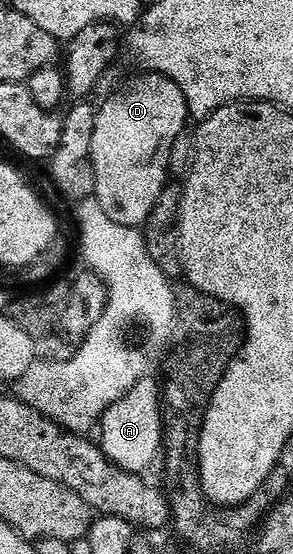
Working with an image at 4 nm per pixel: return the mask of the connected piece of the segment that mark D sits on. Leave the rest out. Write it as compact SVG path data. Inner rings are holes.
M146 71L143 74L143 77L136 78L131 85L123 84L112 96L101 102L96 131L92 135L92 163L96 175L94 197L113 221L135 227L145 226L149 222L162 190L168 184L172 147L187 132L186 121L191 120L184 91L180 91L180 87L172 83L172 79L168 79L163 73Z

